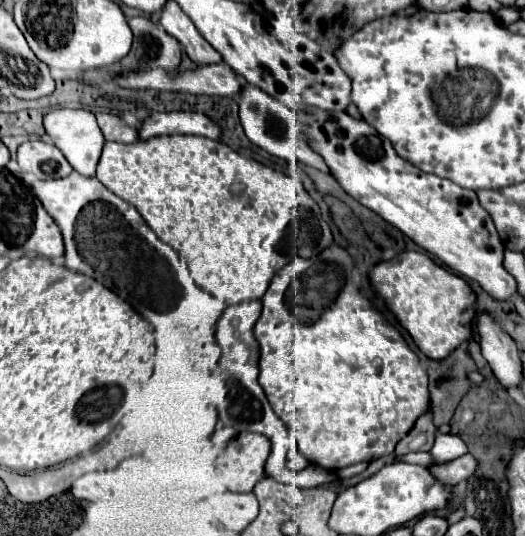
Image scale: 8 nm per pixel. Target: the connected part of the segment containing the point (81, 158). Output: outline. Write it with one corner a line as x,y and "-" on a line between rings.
55,109
43,119
45,131
55,139
55,145
61,149
71,167
83,177
95,177
95,167
99,163
99,155
103,149
103,135
95,121
95,115
83,109

